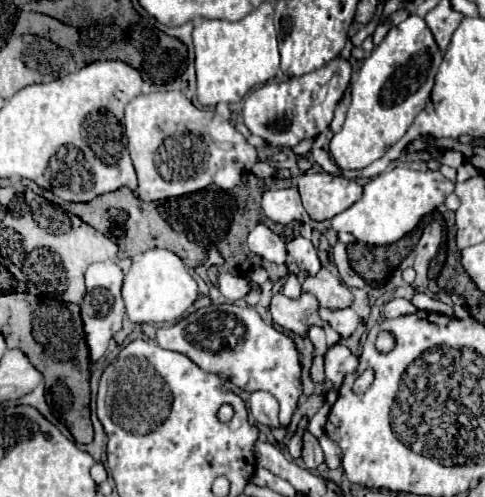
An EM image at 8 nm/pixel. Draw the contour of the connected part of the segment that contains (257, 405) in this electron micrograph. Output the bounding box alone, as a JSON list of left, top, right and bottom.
[249,392,281,428]

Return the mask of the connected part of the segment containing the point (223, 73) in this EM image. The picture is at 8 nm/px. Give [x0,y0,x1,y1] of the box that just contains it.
[189,2,279,106]

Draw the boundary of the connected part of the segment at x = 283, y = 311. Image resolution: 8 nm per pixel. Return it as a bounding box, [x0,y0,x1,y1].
[271,294,341,346]

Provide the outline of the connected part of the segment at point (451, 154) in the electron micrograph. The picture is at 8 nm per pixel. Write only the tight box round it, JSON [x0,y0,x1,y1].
[438,150,465,169]

